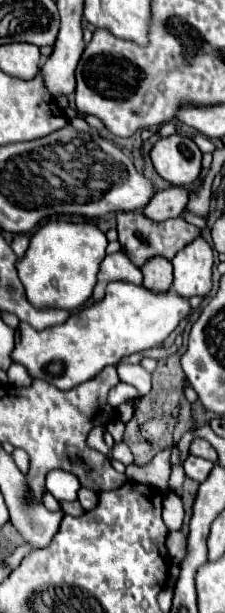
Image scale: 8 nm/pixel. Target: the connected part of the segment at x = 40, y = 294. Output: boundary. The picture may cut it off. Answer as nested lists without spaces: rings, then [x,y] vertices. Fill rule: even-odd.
[[[48,221],[34,235],[26,255],[18,261],[18,275],[30,303],[36,307],[80,309],[94,291],[100,263],[106,255],[106,235],[88,221]]]

